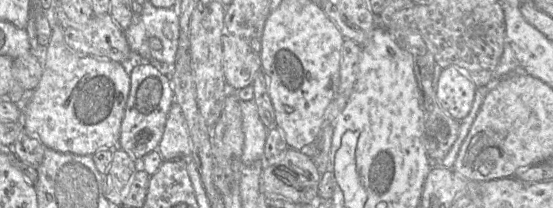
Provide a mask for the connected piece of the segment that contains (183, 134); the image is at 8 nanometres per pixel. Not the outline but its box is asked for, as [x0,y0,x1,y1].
[157,102,192,160]

